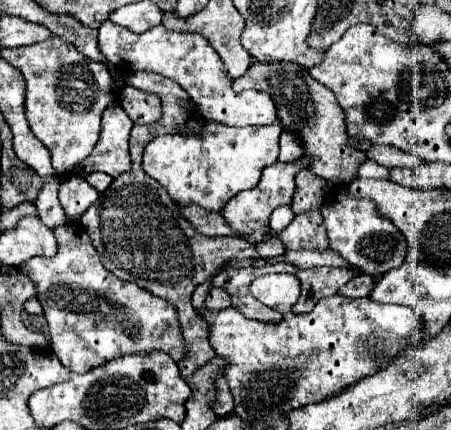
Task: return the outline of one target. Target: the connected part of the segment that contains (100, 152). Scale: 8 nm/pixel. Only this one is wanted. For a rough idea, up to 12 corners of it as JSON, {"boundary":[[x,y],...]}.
{"boundary":[[115,101],[101,120],[97,146],[77,166],[117,178],[131,170],[133,120]]}

